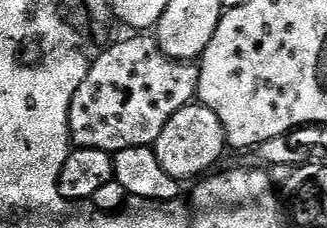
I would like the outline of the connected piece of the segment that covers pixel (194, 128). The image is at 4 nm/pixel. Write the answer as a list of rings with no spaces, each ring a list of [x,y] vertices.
[[[201,104],[180,108],[180,112],[176,112],[176,116],[172,116],[168,124],[164,124],[164,132],[160,132],[153,147],[156,160],[160,160],[164,172],[168,172],[168,176],[183,184],[193,183],[209,175],[217,167],[214,165],[221,160],[222,153],[227,153],[228,150],[220,119]]]

